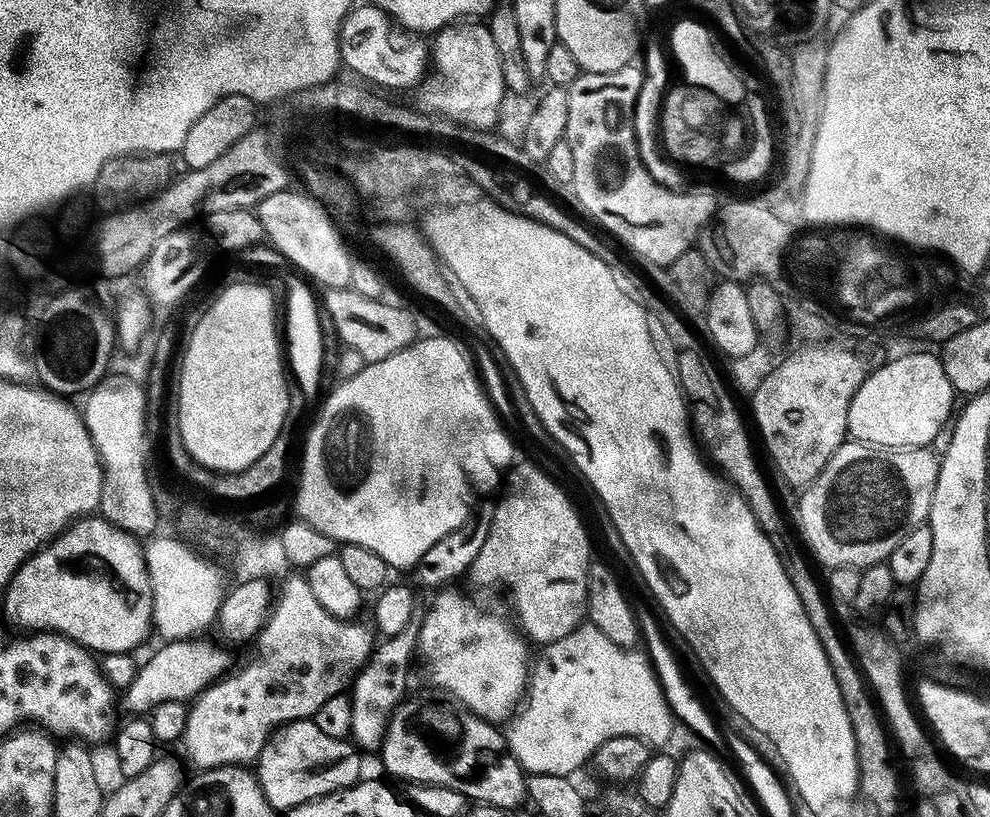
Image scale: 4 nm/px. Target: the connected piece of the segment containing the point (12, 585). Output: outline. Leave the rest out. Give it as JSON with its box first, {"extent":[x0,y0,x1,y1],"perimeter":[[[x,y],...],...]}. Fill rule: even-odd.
{"extent":[2,514,153,656],"perimeter":[[[93,514],[87,517],[81,517],[76,521],[73,521],[63,532],[60,533],[55,539],[49,544],[45,544],[43,548],[34,553],[31,558],[27,559],[26,562],[22,564],[12,575],[10,583],[8,583],[7,588],[3,591],[2,596],[4,596],[4,612],[8,621],[18,624],[20,629],[26,632],[58,632],[61,636],[70,637],[71,640],[78,642],[88,651],[99,654],[102,656],[108,654],[125,654],[135,651],[134,648],[138,647],[148,636],[149,632],[151,634],[153,629],[153,590],[151,586],[151,576],[149,575],[148,566],[146,564],[146,555],[141,541],[132,533],[115,527],[112,523],[106,521],[105,518],[98,514]],[[76,542],[82,546],[82,548],[88,548],[88,550],[96,550],[96,552],[106,552],[106,554],[114,554],[114,556],[76,556]],[[120,552],[132,552],[128,554],[130,560],[124,560],[124,562],[130,562],[128,568],[124,568],[124,574],[130,572],[130,584],[128,584],[128,576],[126,576],[126,584],[122,584],[122,600],[120,600]]]}

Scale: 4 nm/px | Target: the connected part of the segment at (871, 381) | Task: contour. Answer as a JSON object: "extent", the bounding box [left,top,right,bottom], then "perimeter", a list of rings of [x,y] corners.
{"extent":[848,350,954,448],"perimeter":[[[920,350],[917,356],[896,358],[882,363],[881,368],[873,367],[868,376],[858,386],[858,394],[850,402],[848,415],[848,435],[851,439],[860,440],[864,444],[874,444],[877,448],[926,448],[933,442],[949,423],[952,412],[952,396],[954,389],[950,378],[946,378],[946,370],[942,366],[939,355],[931,356],[927,350]]]}

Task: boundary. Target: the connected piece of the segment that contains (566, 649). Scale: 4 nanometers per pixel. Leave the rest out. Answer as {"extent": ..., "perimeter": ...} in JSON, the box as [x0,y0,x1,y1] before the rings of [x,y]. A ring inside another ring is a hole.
{"extent":[504,622,676,777],"perimeter":[[[582,622],[575,630],[571,631],[570,634],[566,634],[565,638],[560,638],[558,642],[545,645],[541,649],[541,652],[542,654],[539,656],[538,660],[536,661],[535,659],[531,665],[528,679],[528,691],[523,706],[517,711],[516,715],[513,715],[509,719],[504,730],[508,749],[518,758],[527,775],[571,777],[573,775],[572,772],[576,771],[584,761],[587,763],[593,757],[593,754],[602,743],[614,737],[624,735],[638,737],[646,741],[648,746],[652,748],[665,747],[666,745],[664,744],[669,742],[674,726],[676,727],[676,720],[672,715],[672,709],[668,704],[668,700],[665,698],[664,689],[661,687],[656,677],[655,669],[652,667],[645,653],[635,649],[627,649],[618,646],[616,643],[611,642],[610,638],[607,638],[602,630],[598,630],[598,628],[590,622]]]}

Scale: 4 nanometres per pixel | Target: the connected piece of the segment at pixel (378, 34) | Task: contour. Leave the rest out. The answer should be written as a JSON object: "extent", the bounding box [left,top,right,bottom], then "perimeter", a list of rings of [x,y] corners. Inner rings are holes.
{"extent":[340,2,430,89],"perimeter":[[[371,2],[359,4],[348,9],[340,27],[341,65],[380,88],[415,89],[425,79],[424,71],[430,68],[429,45],[423,44],[417,33],[401,28]]]}

